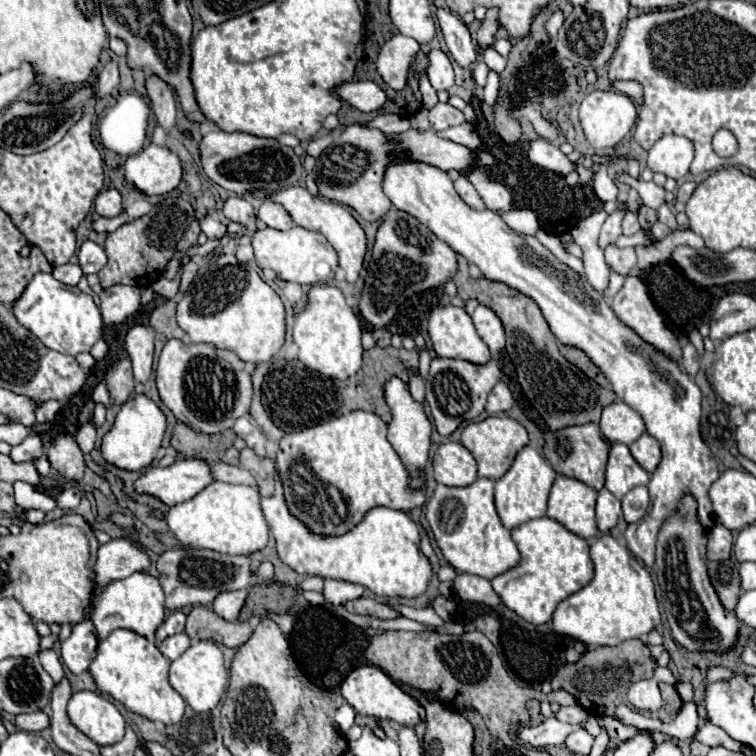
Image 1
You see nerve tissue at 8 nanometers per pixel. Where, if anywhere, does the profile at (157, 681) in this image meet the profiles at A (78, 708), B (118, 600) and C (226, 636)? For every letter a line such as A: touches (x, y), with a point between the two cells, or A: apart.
A: touches (110, 698)
B: touches (128, 629)
C: apart

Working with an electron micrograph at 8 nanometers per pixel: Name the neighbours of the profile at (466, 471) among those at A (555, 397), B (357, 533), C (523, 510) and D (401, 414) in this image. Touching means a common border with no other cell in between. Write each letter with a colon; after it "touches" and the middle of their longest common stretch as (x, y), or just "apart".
A: apart
B: apart
C: apart
D: touches (429, 457)

